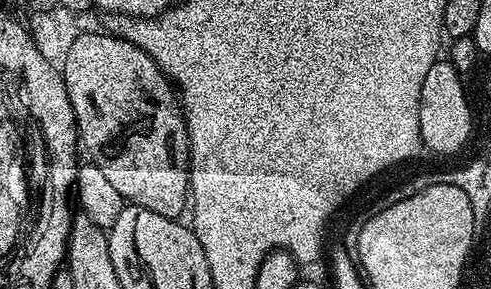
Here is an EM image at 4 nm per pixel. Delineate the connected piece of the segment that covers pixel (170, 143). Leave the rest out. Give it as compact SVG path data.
M81 32L77 36L77 40L73 40L73 45L69 47L69 53L65 55L65 60L61 64L61 73L65 88L69 92L69 104L73 104L73 112L79 129L79 141L85 147L86 153L87 150L91 153L90 161L94 166L101 168L101 172L113 184L113 188L117 188L117 192L121 192L124 203L140 206L149 212L157 212L157 216L182 219L188 209L191 192L191 145L181 99L167 73L144 50L110 32L104 32L104 34Z

